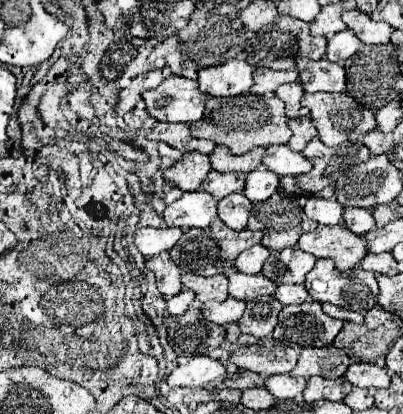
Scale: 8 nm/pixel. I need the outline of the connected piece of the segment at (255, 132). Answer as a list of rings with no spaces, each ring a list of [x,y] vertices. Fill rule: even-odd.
[[[245,93],[239,97],[209,97],[207,109],[201,121],[191,123],[191,135],[199,139],[211,139],[219,145],[225,145],[235,155],[243,155],[257,145],[287,143],[293,133],[289,133],[285,105],[277,95],[253,95]]]

